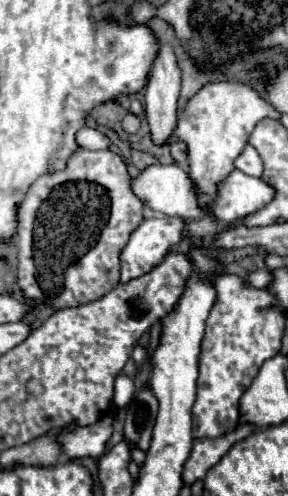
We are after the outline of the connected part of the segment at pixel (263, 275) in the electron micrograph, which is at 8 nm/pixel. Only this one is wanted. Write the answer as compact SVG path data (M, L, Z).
M262 267L262 269L256 269L256 271L252 271L252 273L248 273L248 277L244 279L244 283L248 285L248 287L256 287L256 289L264 289L268 283L270 283L270 269L266 269L266 267Z

